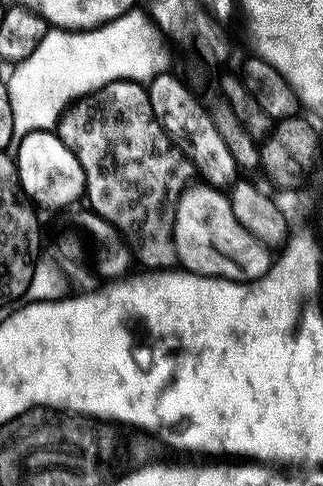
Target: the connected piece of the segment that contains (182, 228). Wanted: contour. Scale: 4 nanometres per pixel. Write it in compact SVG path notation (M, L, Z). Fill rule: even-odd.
M207 184L199 185L189 185L180 193L180 199L176 202L174 248L177 263L195 274L205 274L211 278L229 278L232 282L253 282L255 278L264 277L272 269L274 261L269 247L263 246L258 239L250 236L246 228L242 228L242 224L238 224L238 216L234 216L232 199L223 189Z

